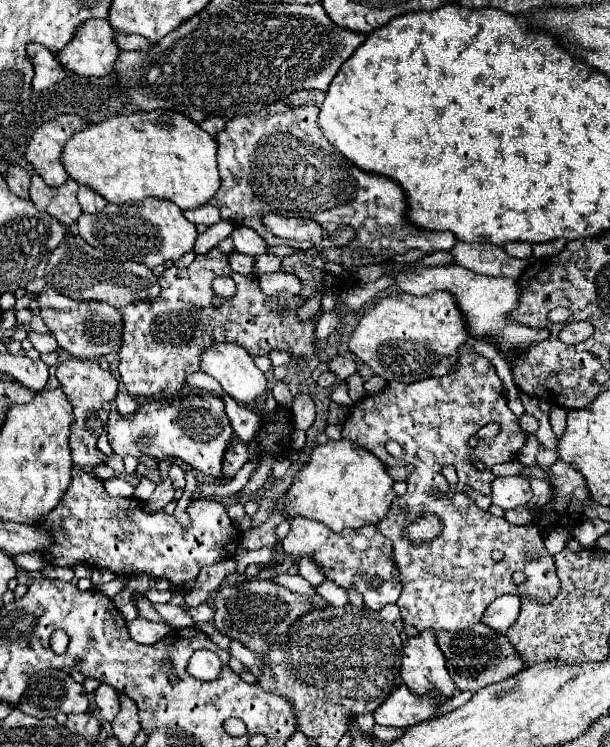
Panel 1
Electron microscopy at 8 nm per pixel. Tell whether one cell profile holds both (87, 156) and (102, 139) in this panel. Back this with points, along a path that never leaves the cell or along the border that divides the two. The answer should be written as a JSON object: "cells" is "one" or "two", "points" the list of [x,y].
{"cells":"one","points":[[97,151]]}

